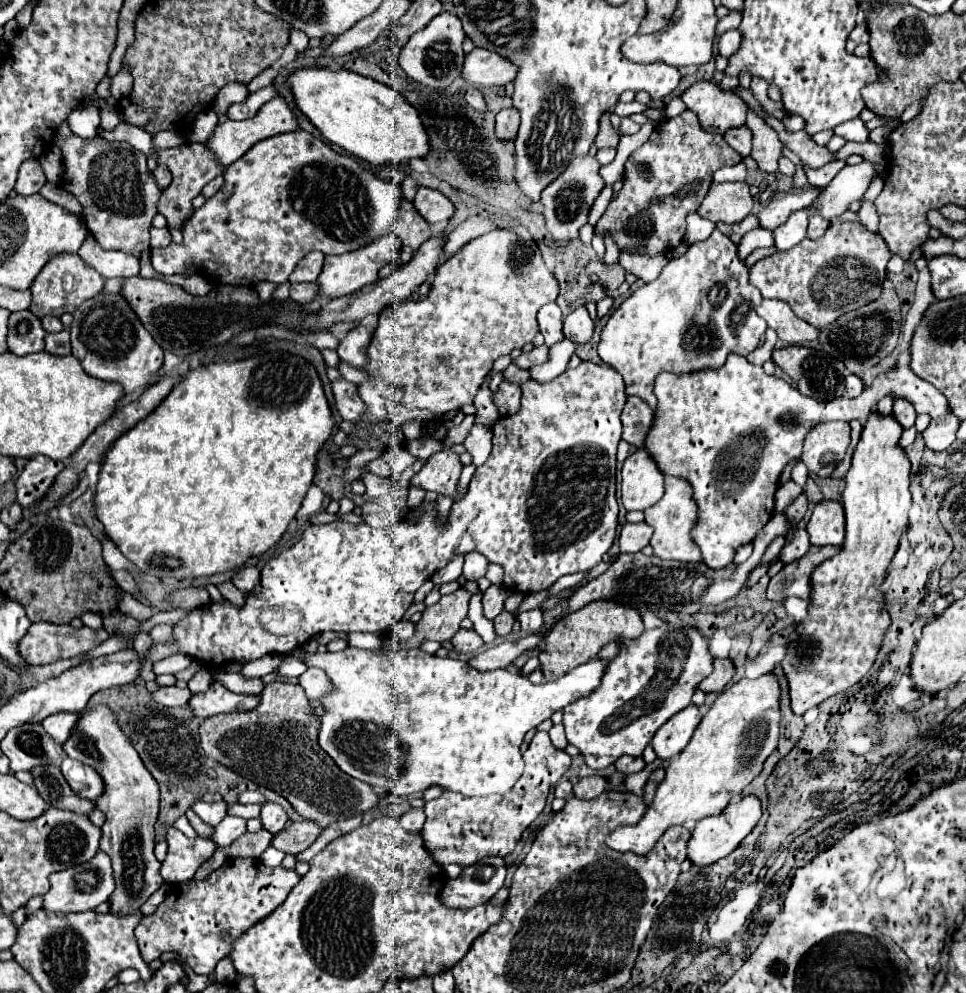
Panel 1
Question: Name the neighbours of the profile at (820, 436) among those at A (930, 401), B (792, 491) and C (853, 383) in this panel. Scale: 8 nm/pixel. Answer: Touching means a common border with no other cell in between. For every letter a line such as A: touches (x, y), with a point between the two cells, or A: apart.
A: touches (815, 426)
B: apart
C: apart

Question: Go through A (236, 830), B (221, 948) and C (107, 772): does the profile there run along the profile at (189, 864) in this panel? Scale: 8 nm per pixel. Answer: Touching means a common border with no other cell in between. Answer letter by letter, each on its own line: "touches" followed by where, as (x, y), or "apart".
A: touches (213, 843)
B: touches (182, 882)
C: touches (160, 872)

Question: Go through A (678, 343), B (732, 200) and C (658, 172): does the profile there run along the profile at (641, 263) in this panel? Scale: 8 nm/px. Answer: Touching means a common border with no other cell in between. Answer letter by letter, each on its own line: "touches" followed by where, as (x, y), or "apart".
A: touches (659, 272)
B: apart
C: touches (644, 254)

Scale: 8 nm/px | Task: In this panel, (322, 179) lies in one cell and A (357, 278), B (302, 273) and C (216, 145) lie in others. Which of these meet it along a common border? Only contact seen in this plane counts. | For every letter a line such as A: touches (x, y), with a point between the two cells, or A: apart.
A: touches (361, 246)
B: touches (302, 258)
C: touches (261, 140)

